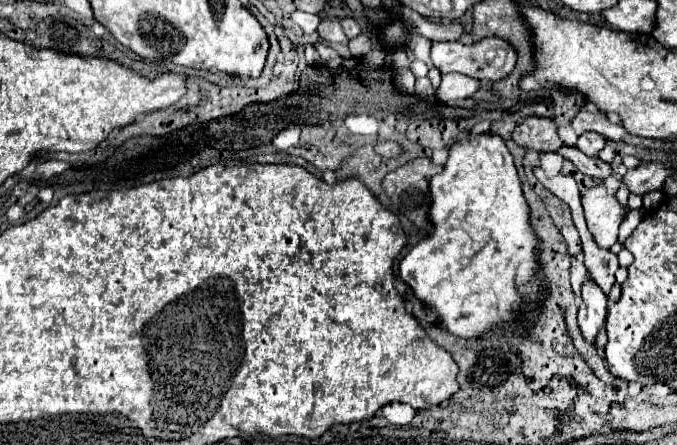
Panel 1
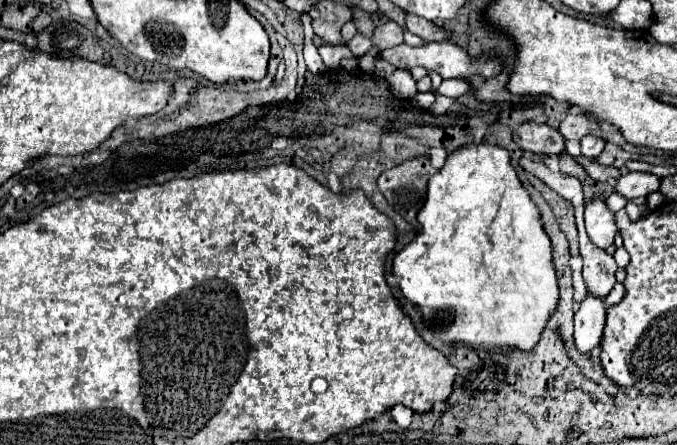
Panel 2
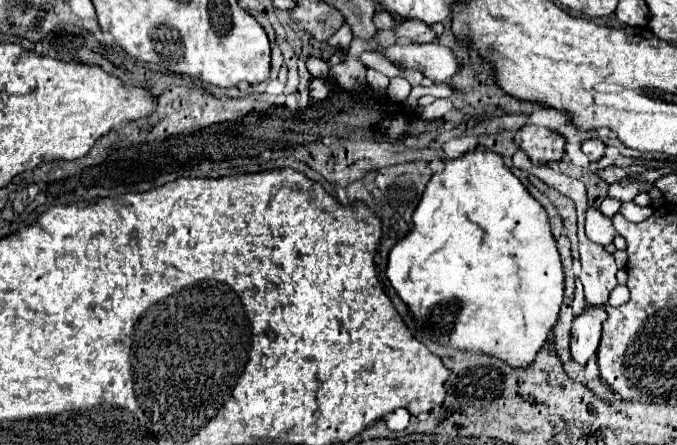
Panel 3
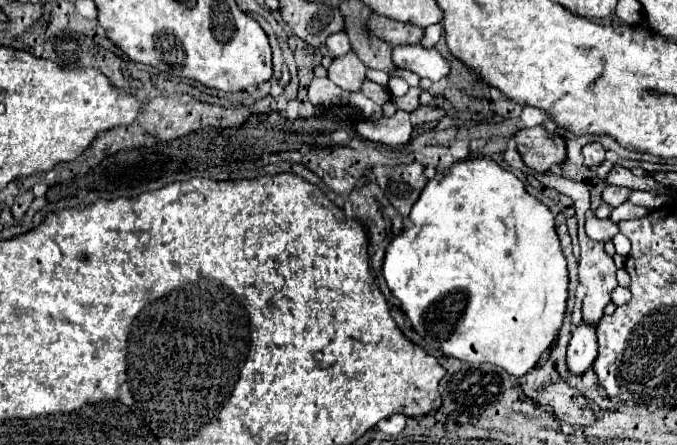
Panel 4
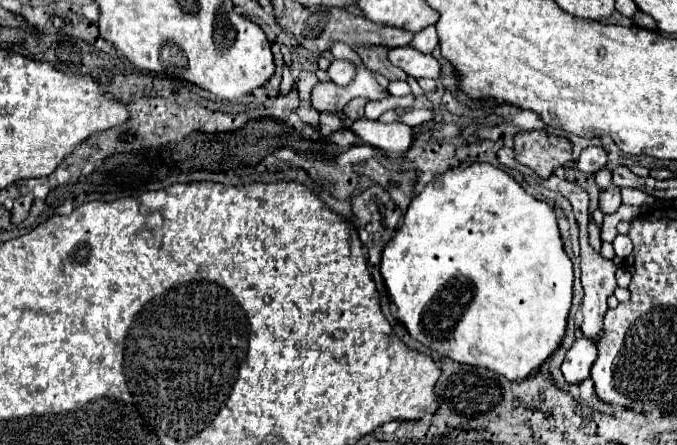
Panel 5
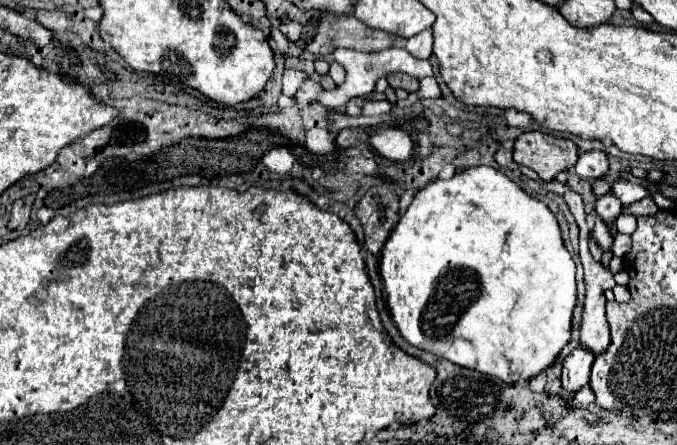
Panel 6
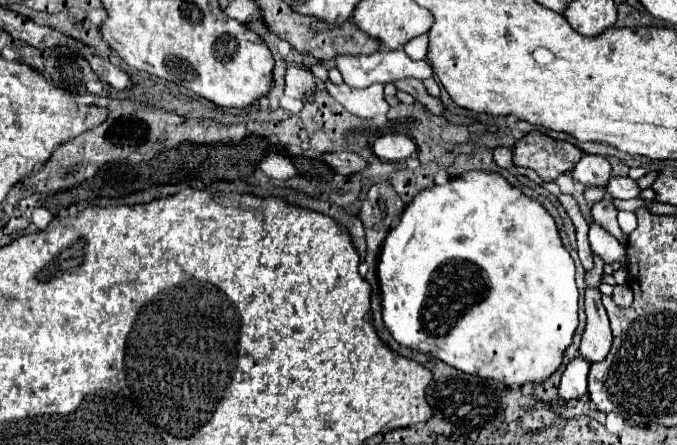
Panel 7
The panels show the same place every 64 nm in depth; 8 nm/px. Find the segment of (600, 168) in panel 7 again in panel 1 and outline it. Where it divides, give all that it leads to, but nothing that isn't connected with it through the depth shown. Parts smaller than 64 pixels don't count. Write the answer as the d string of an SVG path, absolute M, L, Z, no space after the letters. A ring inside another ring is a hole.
M584 132L580 138L578 138L578 148L586 154L586 156L598 156L598 152L604 148L606 140L604 136L596 134L596 132Z

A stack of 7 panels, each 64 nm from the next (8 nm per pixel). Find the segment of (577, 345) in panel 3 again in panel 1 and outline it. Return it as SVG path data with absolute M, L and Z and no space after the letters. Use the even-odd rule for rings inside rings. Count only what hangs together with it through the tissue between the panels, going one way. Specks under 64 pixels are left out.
M590 278L582 284L582 304L578 310L578 326L582 330L582 336L588 342L594 342L598 336L598 330L604 326L606 320L606 294L592 284Z

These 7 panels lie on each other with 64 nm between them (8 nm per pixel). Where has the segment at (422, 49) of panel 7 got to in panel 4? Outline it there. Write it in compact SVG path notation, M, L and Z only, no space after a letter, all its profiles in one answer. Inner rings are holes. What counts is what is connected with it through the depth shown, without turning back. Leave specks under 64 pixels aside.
M434 24L434 26L428 26L426 28L426 34L424 34L424 44L422 46L426 46L426 48L430 48L430 46L434 46L438 40L440 40L440 36L442 36L442 26L440 24Z

